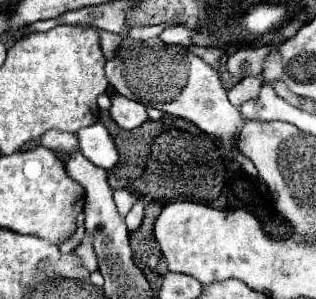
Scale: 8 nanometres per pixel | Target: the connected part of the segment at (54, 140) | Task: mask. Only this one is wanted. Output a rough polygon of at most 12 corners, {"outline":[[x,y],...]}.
{"outline":[[47,131],[41,145],[51,151],[73,153],[77,139],[73,133]]}

